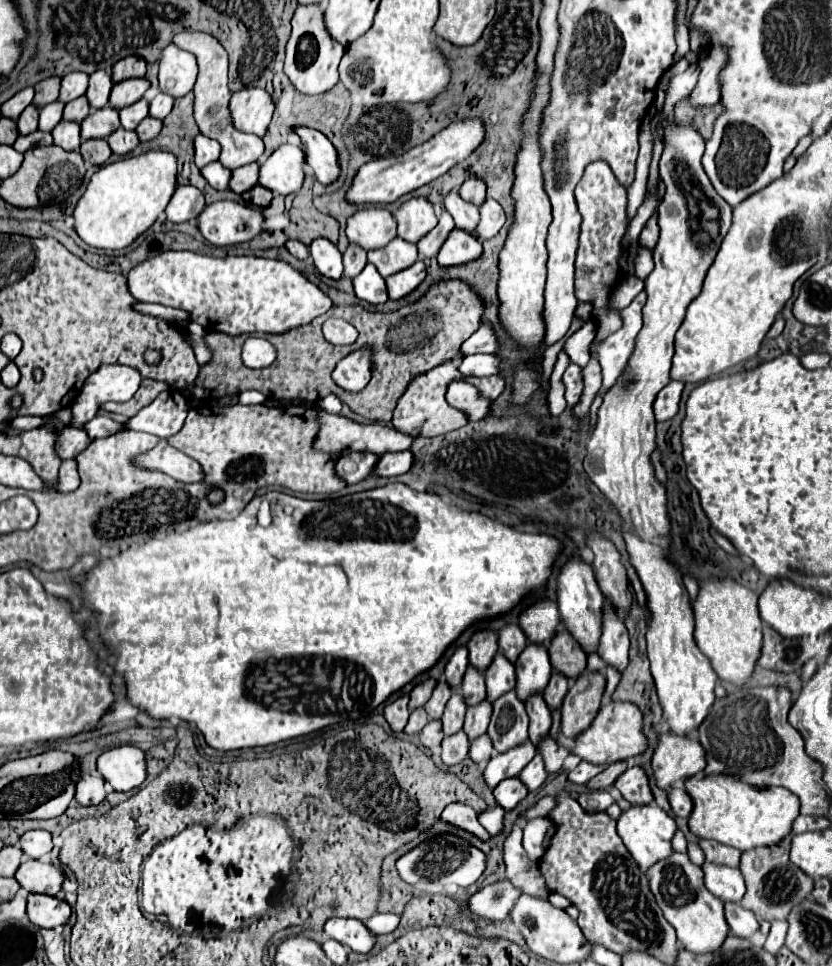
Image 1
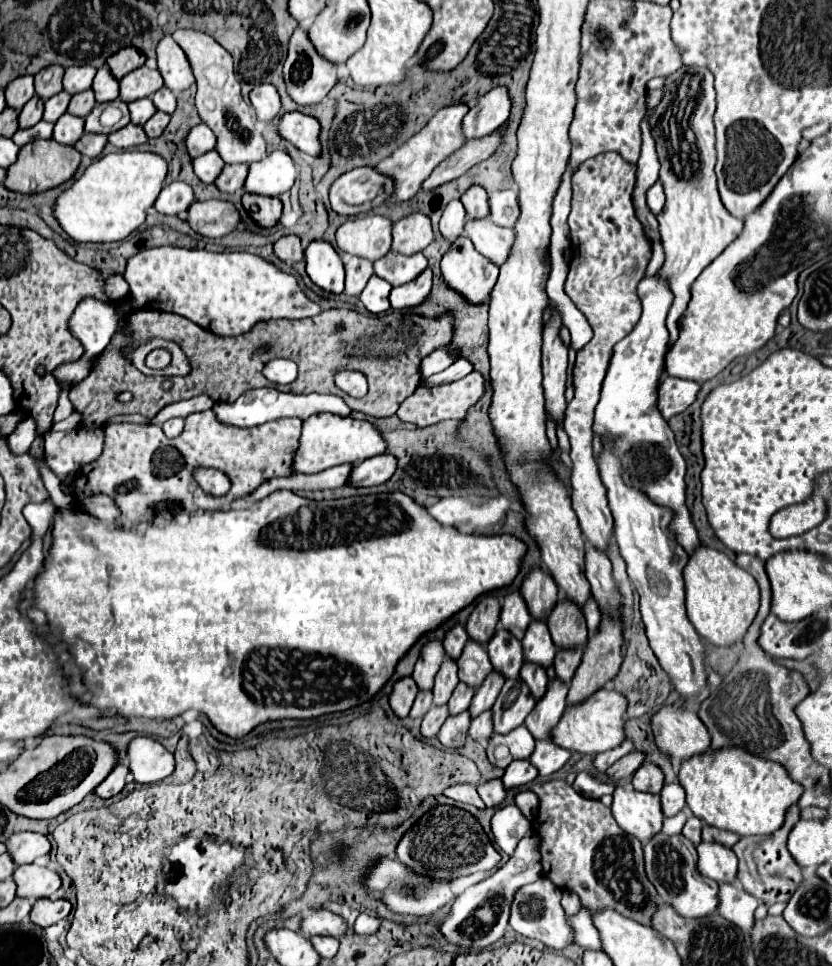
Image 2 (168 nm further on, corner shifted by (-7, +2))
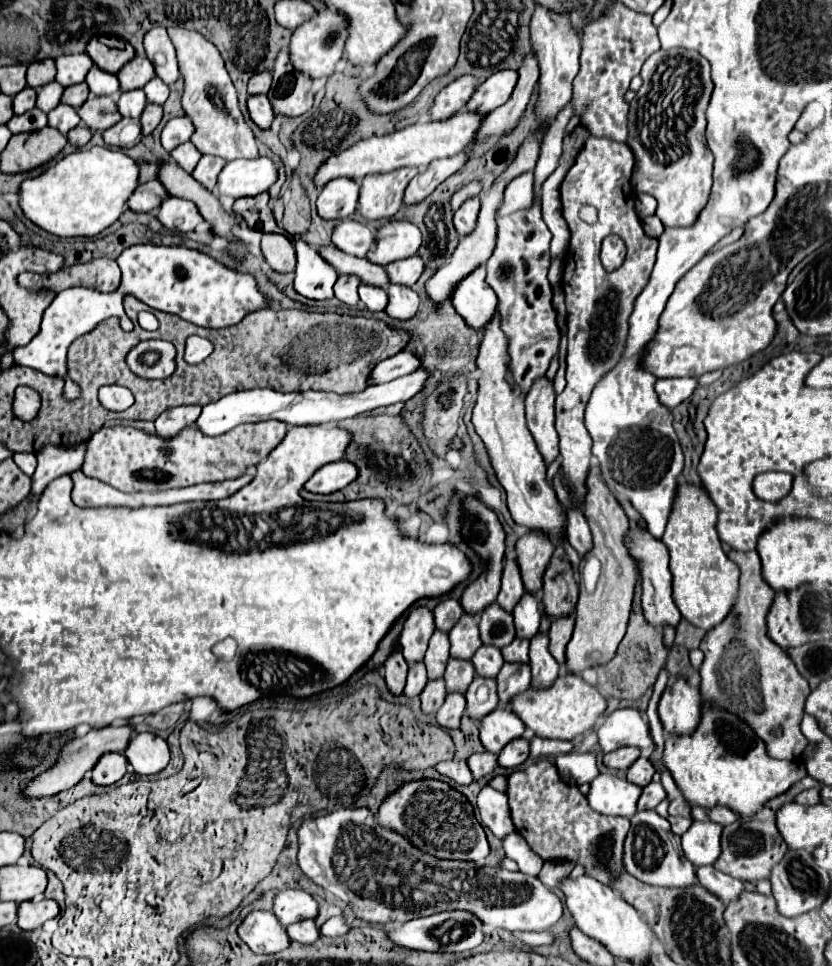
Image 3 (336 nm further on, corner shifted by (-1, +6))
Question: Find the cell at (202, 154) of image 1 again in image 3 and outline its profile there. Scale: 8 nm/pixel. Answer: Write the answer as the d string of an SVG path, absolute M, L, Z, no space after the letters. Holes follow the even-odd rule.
M182 116L182 118L174 118L170 120L164 130L162 130L162 146L166 150L174 150L178 144L184 144L190 140L190 136L194 134L194 124L190 124L190 118Z

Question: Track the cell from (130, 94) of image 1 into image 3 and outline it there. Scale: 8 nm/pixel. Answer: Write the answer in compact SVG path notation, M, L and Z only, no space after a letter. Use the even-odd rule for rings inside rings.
M136 56L116 76L120 80L120 90L122 92L130 92L130 90L144 88L146 82L150 82L156 76L156 72L154 72L154 66L150 64L148 58Z

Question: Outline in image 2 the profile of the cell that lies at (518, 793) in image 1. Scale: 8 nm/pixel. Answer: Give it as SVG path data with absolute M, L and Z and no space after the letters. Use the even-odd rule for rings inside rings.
M512 760L512 764L506 768L502 780L504 780L504 788L518 788L524 786L528 782L532 782L538 776L536 768L530 764L530 760Z

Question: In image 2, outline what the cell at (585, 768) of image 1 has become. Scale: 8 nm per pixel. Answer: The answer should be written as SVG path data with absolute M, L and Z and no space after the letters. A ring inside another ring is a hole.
M626 738L620 746L616 746L616 748L612 748L612 750L606 750L606 752L600 752L598 756L596 756L596 760L594 760L594 766L600 770L600 772L606 772L616 760L620 760L622 756L626 756L628 752L632 752L634 750L634 742L630 740L630 738Z

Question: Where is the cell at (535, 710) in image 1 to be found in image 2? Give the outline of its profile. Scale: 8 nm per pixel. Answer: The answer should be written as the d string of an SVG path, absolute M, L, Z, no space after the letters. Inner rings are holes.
M524 660L522 668L520 668L520 678L530 686L530 692L532 696L538 700L546 688L546 682L548 682L548 676L546 676L546 670L538 664L532 664L528 660Z

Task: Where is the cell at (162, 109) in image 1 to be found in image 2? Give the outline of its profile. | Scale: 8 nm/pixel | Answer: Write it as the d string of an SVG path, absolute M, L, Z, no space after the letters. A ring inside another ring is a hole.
M162 86L160 90L156 90L156 92L152 94L152 102L154 102L154 106L156 106L158 110L162 110L162 112L166 112L166 114L172 114L174 108L176 108L176 96L174 96L174 92L168 90L166 86Z

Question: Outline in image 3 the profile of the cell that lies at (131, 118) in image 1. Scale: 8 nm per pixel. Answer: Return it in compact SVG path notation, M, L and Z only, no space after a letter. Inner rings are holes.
M132 90L132 92L122 92L118 98L118 110L126 118L140 118L144 112L148 100L144 96L144 90Z

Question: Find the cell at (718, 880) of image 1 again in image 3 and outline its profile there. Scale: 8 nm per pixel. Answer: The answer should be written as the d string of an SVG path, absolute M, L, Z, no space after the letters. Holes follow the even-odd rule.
M692 822L688 832L682 834L684 856L694 866L712 866L720 856L722 826L714 822Z

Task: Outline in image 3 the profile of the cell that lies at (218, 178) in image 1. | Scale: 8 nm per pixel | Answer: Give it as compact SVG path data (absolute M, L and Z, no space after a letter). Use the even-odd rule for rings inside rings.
M190 142L180 144L180 146L174 148L170 154L172 154L172 158L176 160L176 164L178 164L180 168L184 168L188 174L192 174L194 164L198 164L198 156L202 156L202 152L194 150L194 146L190 146Z

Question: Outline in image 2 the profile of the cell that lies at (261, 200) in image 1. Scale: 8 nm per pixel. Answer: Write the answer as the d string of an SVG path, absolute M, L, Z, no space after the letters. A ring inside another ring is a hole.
M242 196L242 206L248 212L248 216L262 228L272 228L278 224L282 214L282 202L272 196Z

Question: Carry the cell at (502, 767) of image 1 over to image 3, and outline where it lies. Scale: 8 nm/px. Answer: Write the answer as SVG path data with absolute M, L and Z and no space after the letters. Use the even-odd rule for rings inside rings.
M496 708L482 718L480 740L488 752L498 754L510 740L522 738L524 730L526 726L514 712L510 712L510 708Z

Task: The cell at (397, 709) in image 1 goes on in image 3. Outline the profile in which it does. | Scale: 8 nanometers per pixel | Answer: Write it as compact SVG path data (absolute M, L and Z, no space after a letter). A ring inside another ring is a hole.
M398 648L394 654L390 654L390 658L388 658L386 664L384 664L384 670L386 670L388 690L390 690L394 696L402 696L402 688L406 686L408 664L406 664L400 648Z

